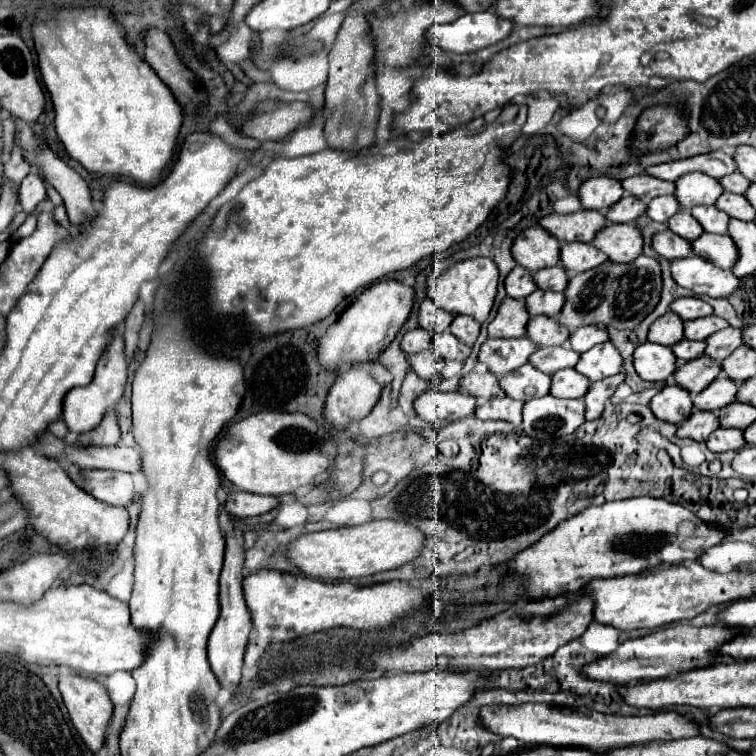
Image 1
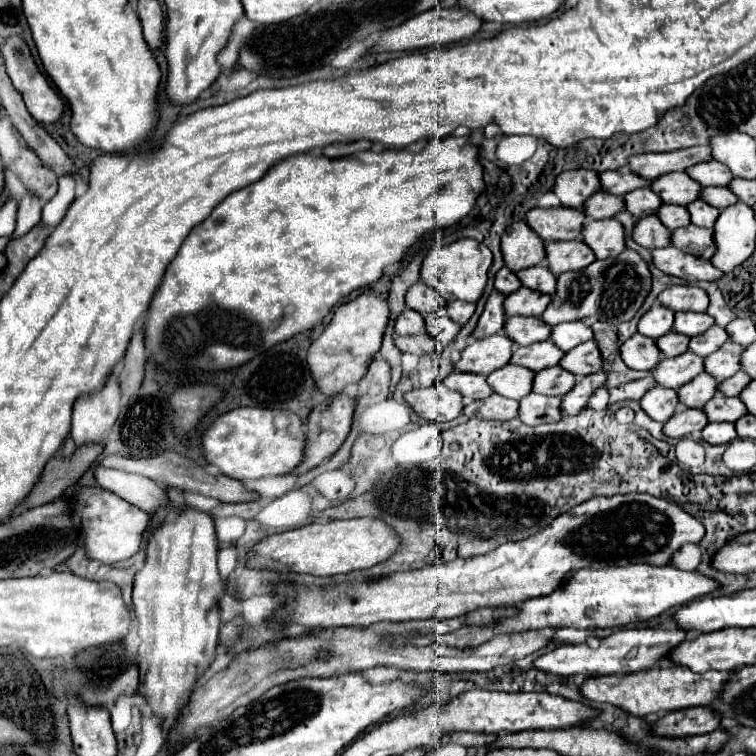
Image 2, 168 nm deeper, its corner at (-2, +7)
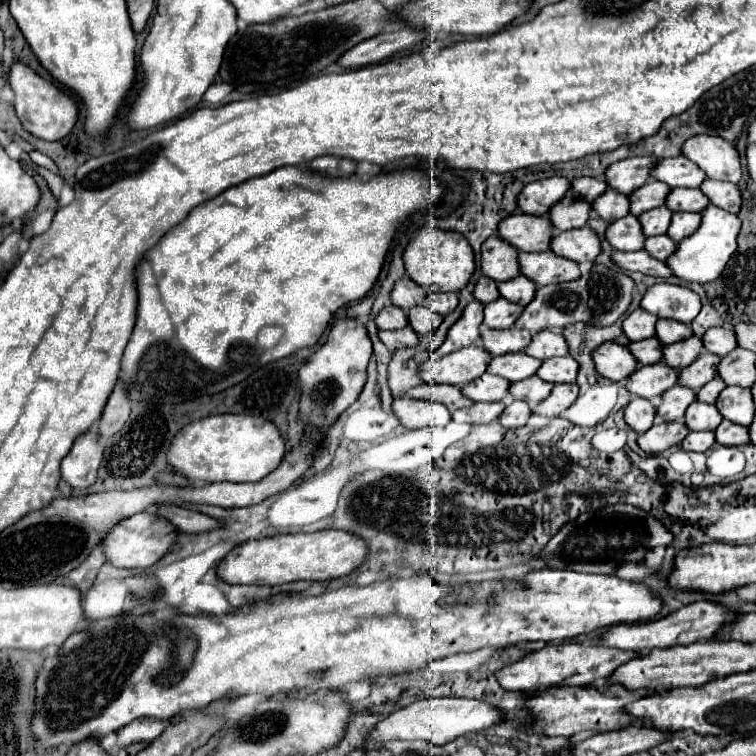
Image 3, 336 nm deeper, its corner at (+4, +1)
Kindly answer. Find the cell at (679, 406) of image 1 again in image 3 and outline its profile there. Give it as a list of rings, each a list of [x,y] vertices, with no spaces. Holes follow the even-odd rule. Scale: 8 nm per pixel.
[[[633,397],[631,403],[625,407],[625,421],[639,435],[651,429],[655,415],[657,415],[657,409],[651,405],[651,401],[641,397]]]

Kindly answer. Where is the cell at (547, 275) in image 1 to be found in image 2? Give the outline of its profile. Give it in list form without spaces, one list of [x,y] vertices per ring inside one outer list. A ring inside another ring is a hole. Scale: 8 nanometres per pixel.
[[[545,265],[523,269],[517,275],[519,275],[521,285],[527,287],[527,289],[533,289],[533,291],[539,291],[539,293],[547,293],[547,295],[555,293],[557,277],[549,269],[545,269]]]

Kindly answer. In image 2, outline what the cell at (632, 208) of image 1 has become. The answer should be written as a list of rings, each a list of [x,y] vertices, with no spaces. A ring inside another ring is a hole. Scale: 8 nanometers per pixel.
[[[593,193],[585,203],[583,203],[583,211],[587,213],[589,219],[609,219],[615,217],[619,211],[623,211],[623,197],[615,197],[611,193]]]

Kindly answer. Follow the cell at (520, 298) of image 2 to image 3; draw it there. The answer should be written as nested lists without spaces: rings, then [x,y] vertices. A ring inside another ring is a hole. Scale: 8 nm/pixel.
[[[499,297],[497,301],[485,305],[483,325],[491,329],[509,329],[515,325],[517,317],[523,313],[523,307]]]

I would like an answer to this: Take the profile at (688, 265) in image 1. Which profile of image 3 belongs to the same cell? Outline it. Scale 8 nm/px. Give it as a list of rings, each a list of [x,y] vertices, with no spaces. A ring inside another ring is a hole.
[[[613,251],[613,261],[623,269],[623,271],[639,271],[643,275],[655,275],[655,277],[675,277],[673,271],[665,261],[653,259],[647,251],[635,251],[635,253],[621,253]]]

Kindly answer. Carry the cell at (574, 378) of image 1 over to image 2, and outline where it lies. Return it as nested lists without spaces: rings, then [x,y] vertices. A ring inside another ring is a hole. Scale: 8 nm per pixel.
[[[559,365],[541,369],[535,373],[535,381],[533,381],[533,393],[543,393],[543,395],[559,395],[563,397],[567,391],[571,391],[571,387],[575,385],[575,375],[561,369]]]

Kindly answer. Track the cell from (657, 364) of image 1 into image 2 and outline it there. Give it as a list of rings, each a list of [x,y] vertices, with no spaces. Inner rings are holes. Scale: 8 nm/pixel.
[[[635,333],[621,347],[621,359],[629,369],[635,371],[651,371],[659,363],[659,349],[653,339]]]

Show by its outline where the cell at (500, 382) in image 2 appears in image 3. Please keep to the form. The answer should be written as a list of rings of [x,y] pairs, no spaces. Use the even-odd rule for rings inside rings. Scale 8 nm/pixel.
[[[491,373],[481,375],[479,379],[475,379],[473,383],[463,387],[463,393],[477,401],[501,401],[503,397],[509,395],[509,381]]]

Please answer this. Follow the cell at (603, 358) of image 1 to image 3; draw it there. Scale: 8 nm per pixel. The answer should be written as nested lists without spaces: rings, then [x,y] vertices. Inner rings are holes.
[[[567,355],[567,357],[553,357],[543,361],[537,375],[551,383],[573,383],[577,379],[577,371],[579,371],[579,363],[571,355]]]

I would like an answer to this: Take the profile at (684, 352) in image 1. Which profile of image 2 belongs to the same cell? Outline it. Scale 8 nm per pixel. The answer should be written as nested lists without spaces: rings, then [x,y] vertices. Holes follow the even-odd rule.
[[[667,333],[655,341],[657,349],[661,351],[661,357],[677,357],[689,349],[689,337],[683,337],[681,333]]]

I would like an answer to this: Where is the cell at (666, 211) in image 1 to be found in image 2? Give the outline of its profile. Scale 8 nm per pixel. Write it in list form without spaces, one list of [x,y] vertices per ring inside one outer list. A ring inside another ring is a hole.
[[[641,187],[631,193],[625,193],[623,203],[625,203],[625,209],[635,217],[653,215],[661,205],[659,197],[655,197],[655,193],[649,187]]]

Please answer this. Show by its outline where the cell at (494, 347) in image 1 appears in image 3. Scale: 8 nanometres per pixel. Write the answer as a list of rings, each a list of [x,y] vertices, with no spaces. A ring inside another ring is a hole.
[[[469,345],[437,361],[429,359],[421,367],[421,377],[427,383],[437,383],[437,385],[449,383],[449,385],[465,387],[467,383],[471,383],[473,379],[477,379],[487,371],[489,361],[491,361],[491,353],[485,347]]]

